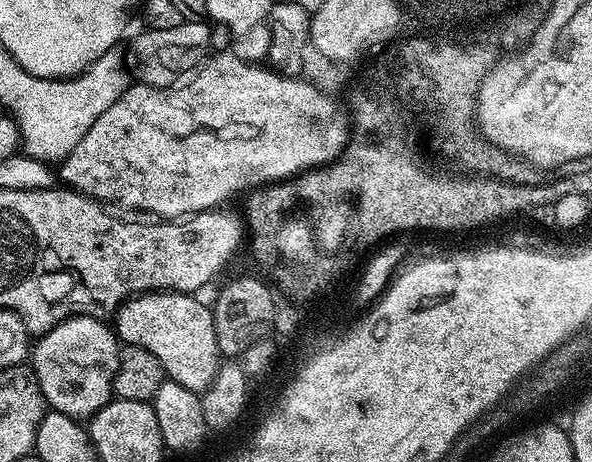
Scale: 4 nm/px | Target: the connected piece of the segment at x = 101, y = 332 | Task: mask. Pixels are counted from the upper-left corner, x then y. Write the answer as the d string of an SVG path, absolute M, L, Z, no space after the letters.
M77 314L38 335L29 354L29 366L31 364L35 383L43 393L44 403L51 410L76 420L87 420L112 401L111 385L119 367L120 353L121 343L104 319Z

